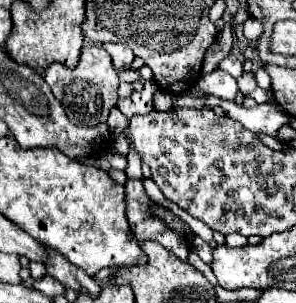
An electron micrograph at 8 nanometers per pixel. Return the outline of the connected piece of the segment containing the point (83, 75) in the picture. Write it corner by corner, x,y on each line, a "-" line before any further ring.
85,45
81,51
79,65
75,69
65,67
63,63
53,63
43,71
43,79
51,87
57,101
63,105
67,117
75,125
93,127
105,123
109,117
109,109
117,103
119,95
119,75
111,63
109,53
101,45

